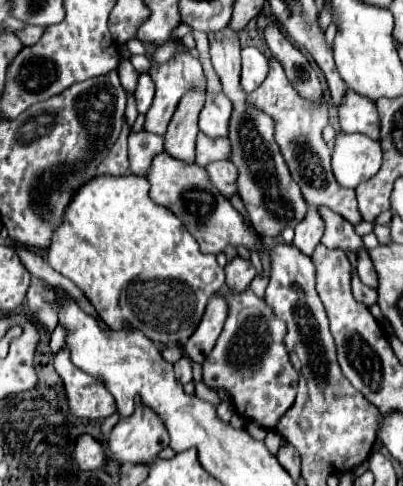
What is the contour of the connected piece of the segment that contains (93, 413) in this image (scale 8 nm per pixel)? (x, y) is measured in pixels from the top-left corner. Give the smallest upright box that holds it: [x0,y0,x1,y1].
[55,347,115,421]

